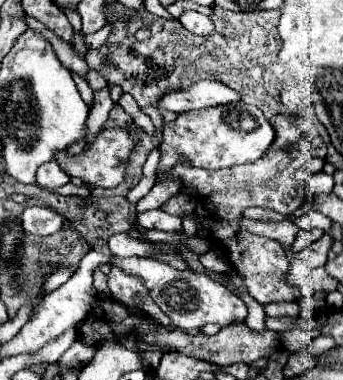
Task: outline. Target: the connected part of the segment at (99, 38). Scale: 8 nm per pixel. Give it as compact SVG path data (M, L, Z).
M105 25L103 29L99 29L97 33L87 35L87 37L85 37L85 45L87 45L89 49L97 49L97 47L101 47L101 45L107 41L107 37L109 37L109 25Z

